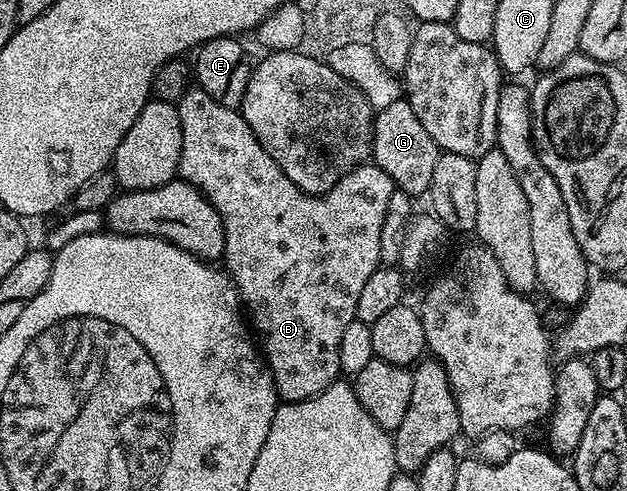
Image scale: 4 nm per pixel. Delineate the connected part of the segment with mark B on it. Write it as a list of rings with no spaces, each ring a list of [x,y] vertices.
[[[190,86],[184,92],[184,97],[176,104],[178,118],[182,122],[182,154],[180,155],[179,179],[187,184],[193,184],[206,199],[212,203],[214,210],[222,218],[224,227],[224,254],[222,257],[223,271],[227,272],[232,285],[236,287],[236,293],[240,295],[240,303],[245,309],[252,311],[251,327],[258,337],[262,355],[272,372],[272,382],[276,395],[284,402],[298,402],[306,398],[314,398],[326,390],[326,386],[335,384],[341,375],[338,362],[338,346],[342,342],[342,333],[346,326],[356,319],[356,307],[358,306],[358,294],[362,294],[362,286],[366,286],[366,278],[374,274],[381,267],[380,251],[382,250],[382,222],[386,222],[386,206],[390,202],[390,194],[394,185],[390,174],[382,170],[374,162],[357,163],[356,168],[350,170],[342,179],[324,195],[308,195],[299,189],[290,178],[282,172],[278,162],[274,162],[270,154],[259,144],[258,138],[250,130],[241,113],[234,108],[227,108],[214,98],[206,95],[199,86]]]

